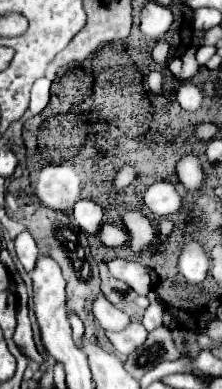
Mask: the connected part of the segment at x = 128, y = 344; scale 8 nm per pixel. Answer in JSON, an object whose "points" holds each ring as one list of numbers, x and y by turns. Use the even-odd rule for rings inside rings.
{"points":[[132,323,126,331,120,331,120,333,106,331,106,335,112,341,112,345,116,347,116,351,120,351,122,355,130,355,140,345,144,345,144,341,148,337,148,331,146,331,146,327,142,323]]}

